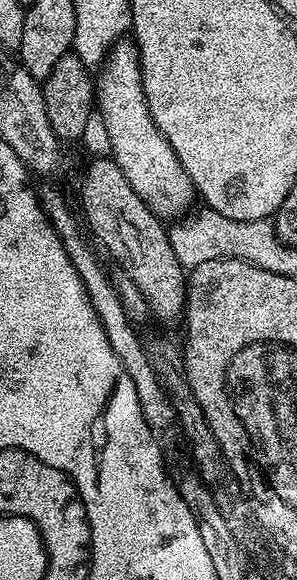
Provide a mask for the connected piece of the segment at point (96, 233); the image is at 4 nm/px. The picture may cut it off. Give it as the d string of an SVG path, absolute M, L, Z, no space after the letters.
M92 158L95 159L84 168L83 183L79 186L86 229L90 237L96 243L99 241L112 258L119 262L118 269L127 274L129 280L137 284L137 288L141 288L141 296L145 296L151 314L171 322L178 314L180 317L184 313L187 305L188 275L173 252L168 227L164 219L154 214L141 200L141 196L133 192L129 180L125 180L125 174L114 158Z

